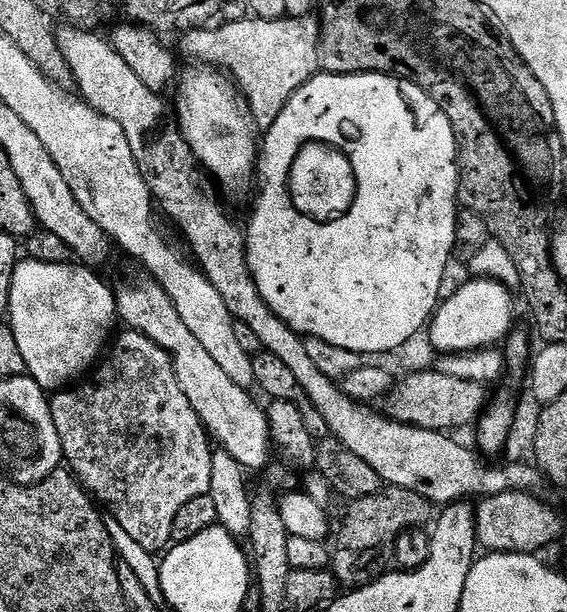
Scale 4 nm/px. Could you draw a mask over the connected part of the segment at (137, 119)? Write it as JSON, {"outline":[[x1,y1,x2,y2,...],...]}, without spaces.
{"outline":[[61,26,56,29,59,50,63,50,63,58,67,58,67,66,71,66,73,83,80,99,90,104,96,112,119,122,123,126,123,134,127,134,127,142,131,142,131,152,135,162,145,176,147,186,151,190,156,207,161,208,177,223,179,231,185,235,189,243,192,259,205,277,219,290,219,298,233,316,234,320,243,322,259,337,262,349,285,363,291,375,299,381,303,394,319,410,323,422,327,422,329,436,340,447,351,454,363,458,375,474,388,487,415,490,423,498,434,505,444,506,468,501,469,496,484,498,503,494,504,492,540,493,543,477,532,463,506,463,506,468,492,468,489,464,477,460,478,453,463,450,451,442,447,432,423,430,403,422,395,422,380,411,372,412,372,407,352,400,338,381,324,377,319,372,305,349,305,341,279,314,272,312,263,302,263,294,259,294,259,286,255,286,251,270,245,257,245,234,242,225,237,225,225,213,223,205,217,201,218,193,212,187,205,188,206,177,198,164,195,154,189,148,180,131,169,132,157,144,157,152,149,152,147,138,158,126,165,108,161,105,162,97,158,93,147,90,143,82,135,75,135,70,119,58,112,43,105,40,93,30]]}

